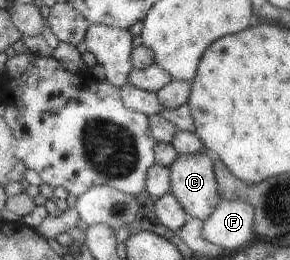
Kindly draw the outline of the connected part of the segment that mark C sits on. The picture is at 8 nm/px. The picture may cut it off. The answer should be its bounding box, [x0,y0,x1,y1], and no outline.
[170,152,224,221]

